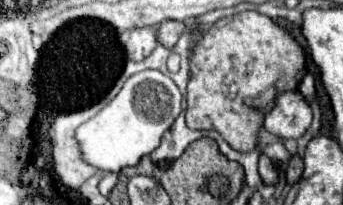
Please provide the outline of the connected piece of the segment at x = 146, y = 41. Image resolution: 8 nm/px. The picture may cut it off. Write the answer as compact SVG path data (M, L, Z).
M142 27L130 33L124 51L128 53L128 57L132 57L132 61L142 61L150 55L152 49L156 49L156 45L156 27Z

